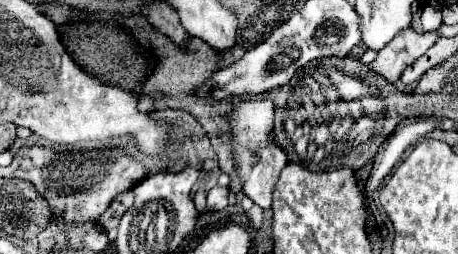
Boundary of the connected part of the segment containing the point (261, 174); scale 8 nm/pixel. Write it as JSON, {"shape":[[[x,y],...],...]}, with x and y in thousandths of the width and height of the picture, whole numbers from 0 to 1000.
{"shape":[[[555,386],[555,394],[524,402],[515,433],[502,449],[498,480],[511,512],[511,598],[515,598],[520,685],[533,717],[533,764],[550,780],[568,819],[585,827],[594,803],[594,756],[603,740],[607,693],[616,661],[629,646],[624,606],[594,551],[598,409],[594,394],[581,394],[581,386]]]}

